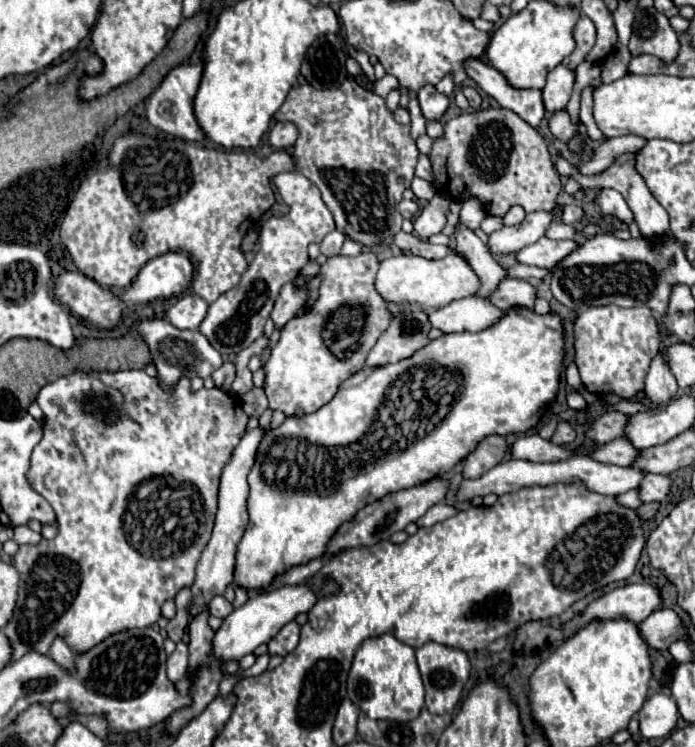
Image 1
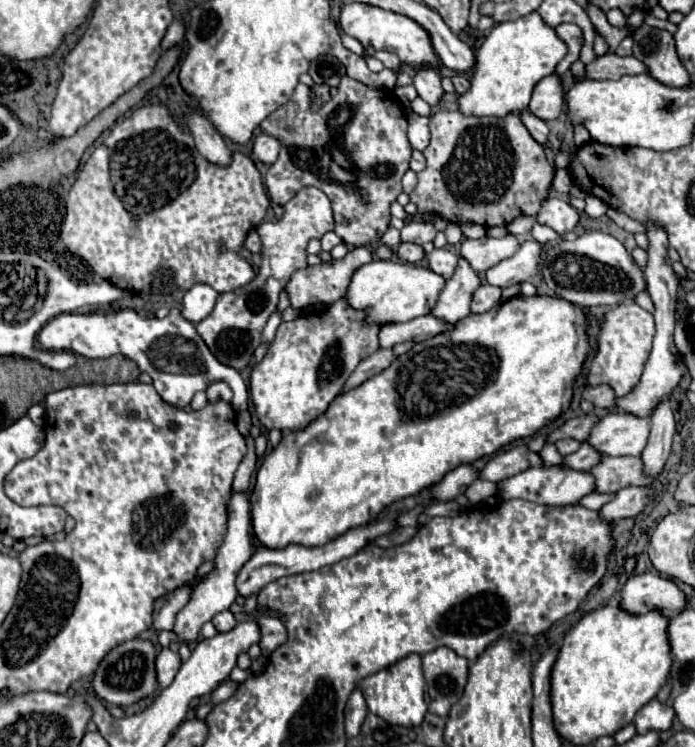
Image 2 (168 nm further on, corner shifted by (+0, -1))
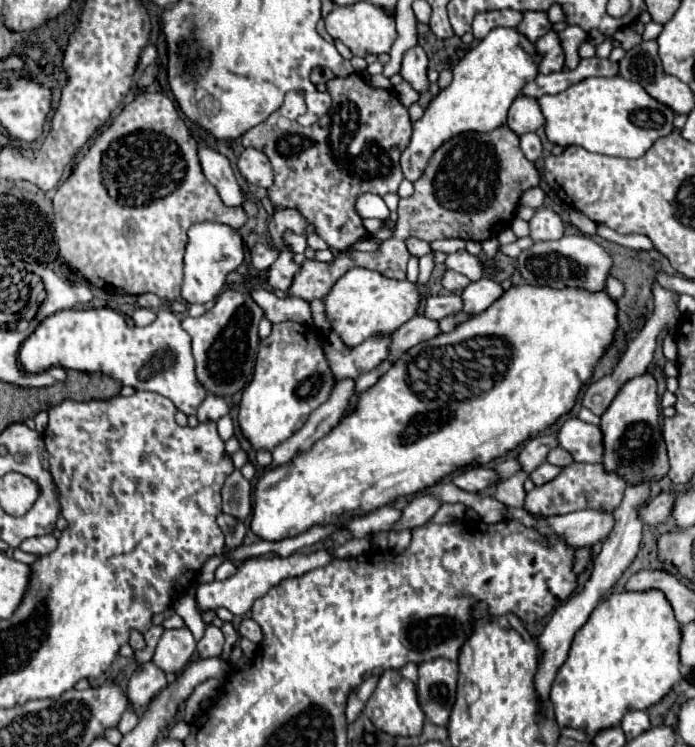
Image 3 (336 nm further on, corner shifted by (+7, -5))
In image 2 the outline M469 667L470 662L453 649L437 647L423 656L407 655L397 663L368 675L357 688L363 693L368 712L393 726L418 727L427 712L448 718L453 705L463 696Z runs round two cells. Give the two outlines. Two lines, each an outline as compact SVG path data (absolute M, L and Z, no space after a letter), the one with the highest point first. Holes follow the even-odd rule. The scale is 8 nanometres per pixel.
M445 646L422 656L428 712L448 718L453 705L463 696L469 667L470 662L465 657Z
M407 655L393 665L362 679L357 687L363 693L368 712L393 726L418 727L428 712L426 681L422 671L422 656Z

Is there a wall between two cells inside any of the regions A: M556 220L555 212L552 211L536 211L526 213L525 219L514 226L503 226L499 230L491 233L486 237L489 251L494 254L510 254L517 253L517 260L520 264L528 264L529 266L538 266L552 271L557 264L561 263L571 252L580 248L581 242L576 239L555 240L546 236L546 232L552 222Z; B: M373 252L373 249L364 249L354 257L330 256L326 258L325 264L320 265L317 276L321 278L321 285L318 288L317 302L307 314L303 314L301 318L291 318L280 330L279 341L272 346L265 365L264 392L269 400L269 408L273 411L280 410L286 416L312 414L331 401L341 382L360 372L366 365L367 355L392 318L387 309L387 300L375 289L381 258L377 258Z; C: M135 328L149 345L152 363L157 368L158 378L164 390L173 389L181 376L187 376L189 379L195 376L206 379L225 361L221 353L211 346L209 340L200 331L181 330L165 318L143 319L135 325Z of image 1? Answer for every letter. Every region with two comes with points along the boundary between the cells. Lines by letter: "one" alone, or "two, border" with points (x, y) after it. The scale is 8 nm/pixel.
A: two, border (545, 235), (525, 245), (517, 253)
B: one
C: one

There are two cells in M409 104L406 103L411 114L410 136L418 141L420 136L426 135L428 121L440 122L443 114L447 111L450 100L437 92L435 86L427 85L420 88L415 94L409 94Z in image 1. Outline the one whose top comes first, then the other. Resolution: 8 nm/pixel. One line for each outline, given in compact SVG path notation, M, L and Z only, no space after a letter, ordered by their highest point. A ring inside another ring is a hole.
M430 85L420 88L415 95L425 121L440 122L450 105L450 100L437 92L435 86Z
M409 94L411 98L409 104L406 103L409 114L411 114L410 136L414 141L418 141L420 136L426 135L426 125L428 121L425 121L425 117L422 116L419 103L415 94Z

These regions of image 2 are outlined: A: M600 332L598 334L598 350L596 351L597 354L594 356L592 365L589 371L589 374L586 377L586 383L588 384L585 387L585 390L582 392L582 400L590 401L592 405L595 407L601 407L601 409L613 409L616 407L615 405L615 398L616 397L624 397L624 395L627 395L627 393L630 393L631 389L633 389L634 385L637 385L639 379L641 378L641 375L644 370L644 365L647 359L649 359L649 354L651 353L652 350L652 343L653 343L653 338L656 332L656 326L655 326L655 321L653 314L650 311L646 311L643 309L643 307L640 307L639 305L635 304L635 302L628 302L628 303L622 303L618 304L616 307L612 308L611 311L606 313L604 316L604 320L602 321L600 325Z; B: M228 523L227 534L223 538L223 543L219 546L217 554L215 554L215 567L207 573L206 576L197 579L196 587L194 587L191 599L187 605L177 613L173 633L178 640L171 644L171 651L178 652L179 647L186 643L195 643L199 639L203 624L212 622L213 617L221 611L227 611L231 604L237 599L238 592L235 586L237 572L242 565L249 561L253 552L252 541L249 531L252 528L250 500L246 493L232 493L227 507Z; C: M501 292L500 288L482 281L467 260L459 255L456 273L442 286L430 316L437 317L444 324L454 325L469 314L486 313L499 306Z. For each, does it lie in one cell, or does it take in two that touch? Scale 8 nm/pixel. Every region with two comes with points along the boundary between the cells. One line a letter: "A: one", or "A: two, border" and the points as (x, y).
A: two, border (587, 385), (608, 384), (614, 390), (616, 396)
B: one
C: two, border (483, 281), (472, 292), (469, 302), (470, 313)

